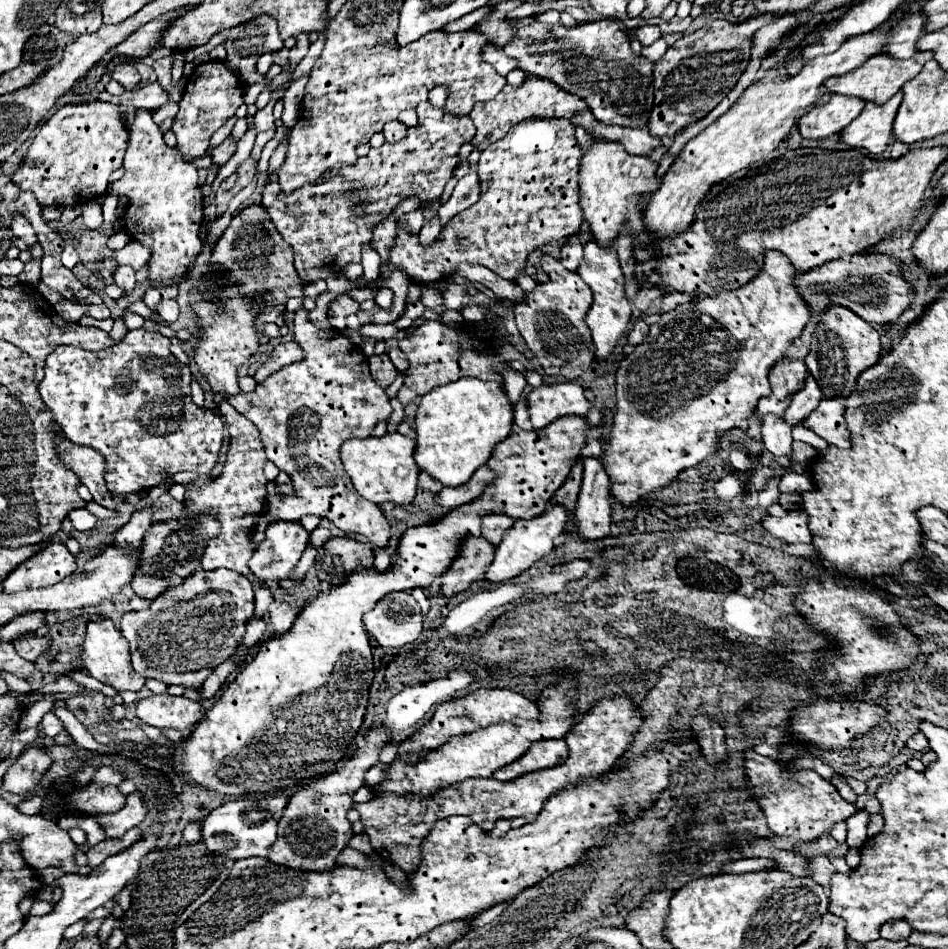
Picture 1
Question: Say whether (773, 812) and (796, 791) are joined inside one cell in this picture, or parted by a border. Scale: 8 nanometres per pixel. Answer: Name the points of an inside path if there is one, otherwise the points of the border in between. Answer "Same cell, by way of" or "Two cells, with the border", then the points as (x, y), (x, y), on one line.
Same cell, by way of (786, 802)

